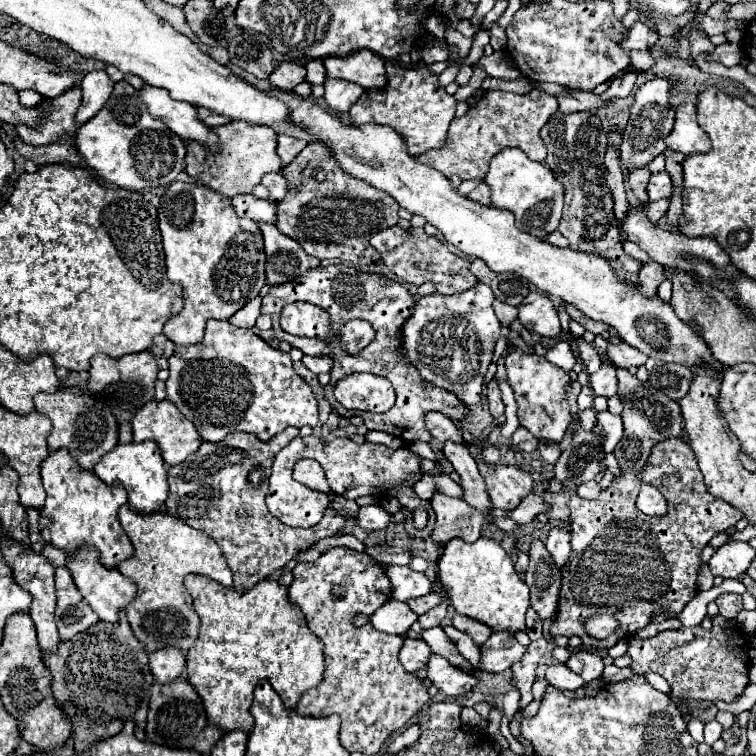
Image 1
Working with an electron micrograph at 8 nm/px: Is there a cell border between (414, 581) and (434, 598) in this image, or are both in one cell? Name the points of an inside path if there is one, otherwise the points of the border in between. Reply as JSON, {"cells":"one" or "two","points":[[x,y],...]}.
{"cells":"two","points":[[407,602],[408,600],[413,600],[414,598],[420,598],[420,596],[427,596],[428,594],[430,594],[430,592],[433,591]]}

